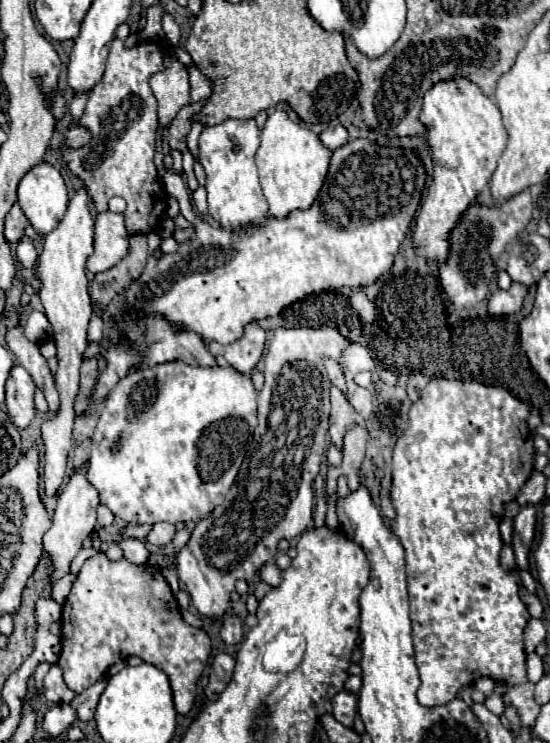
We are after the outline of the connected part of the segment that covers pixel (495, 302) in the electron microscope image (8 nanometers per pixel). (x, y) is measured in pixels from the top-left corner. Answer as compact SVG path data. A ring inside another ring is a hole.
M512 282L508 290L494 290L488 298L488 312L492 316L508 316L522 308L522 300L528 294L528 286L520 282Z

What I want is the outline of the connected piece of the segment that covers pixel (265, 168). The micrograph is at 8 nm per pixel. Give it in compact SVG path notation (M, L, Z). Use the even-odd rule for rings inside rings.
M282 110L268 116L260 138L262 142L256 152L256 166L268 202L268 214L284 220L294 210L308 210L324 184L332 152L318 140L318 134L292 122Z

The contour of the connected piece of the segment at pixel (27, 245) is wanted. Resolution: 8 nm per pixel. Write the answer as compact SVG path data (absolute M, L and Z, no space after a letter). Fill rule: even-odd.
M21 241L16 249L16 257L26 268L32 268L38 259L36 248L30 241Z

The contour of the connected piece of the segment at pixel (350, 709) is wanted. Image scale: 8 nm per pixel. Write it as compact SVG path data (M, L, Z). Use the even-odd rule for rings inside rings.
M340 692L332 698L332 714L342 726L352 726L356 714L356 696L350 692Z

